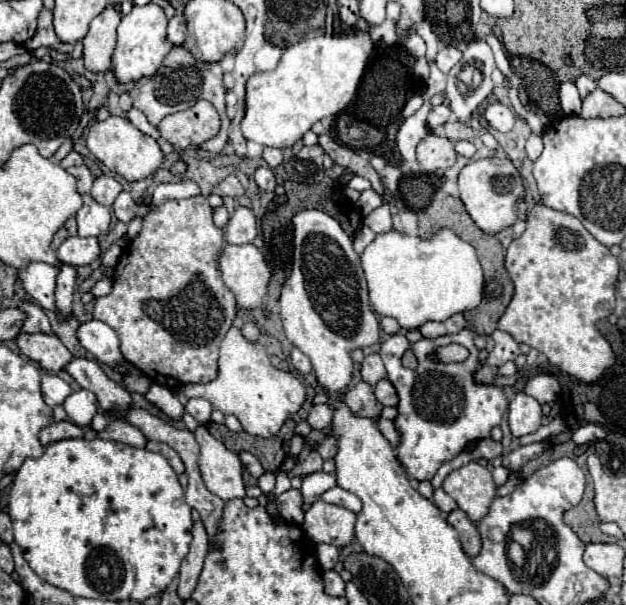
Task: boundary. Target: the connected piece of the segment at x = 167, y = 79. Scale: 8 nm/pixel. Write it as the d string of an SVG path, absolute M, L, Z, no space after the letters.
M173 47L169 51L169 55L163 59L163 65L157 69L157 73L153 77L139 79L129 93L133 97L133 107L143 111L151 125L161 123L161 119L165 115L171 115L171 113L185 111L185 109L193 107L201 99L211 101L215 105L217 113L221 115L221 131L213 139L205 141L201 145L201 149L217 155L225 147L225 143L227 143L227 129L229 129L231 121L229 121L229 117L225 113L225 93L227 93L227 89L223 85L223 69L221 69L219 63L199 61L185 47Z

